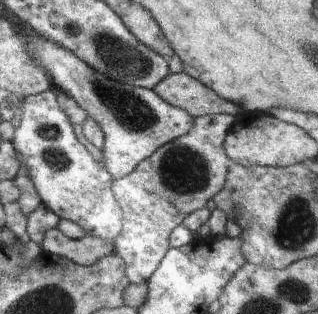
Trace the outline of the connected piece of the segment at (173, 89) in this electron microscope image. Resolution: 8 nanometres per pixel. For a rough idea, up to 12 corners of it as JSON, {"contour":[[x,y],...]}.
{"contour":[[184,72],[165,76],[153,91],[194,118],[236,117],[238,103],[221,98]]}

